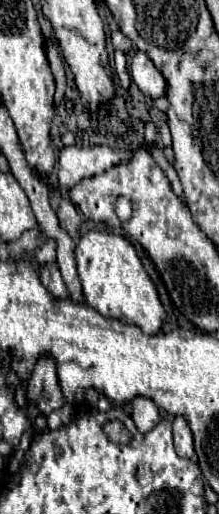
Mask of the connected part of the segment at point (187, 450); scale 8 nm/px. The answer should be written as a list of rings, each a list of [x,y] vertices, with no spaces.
[[[175,417],[173,421],[173,439],[179,457],[193,457],[193,435],[189,431],[189,425],[181,417]]]

